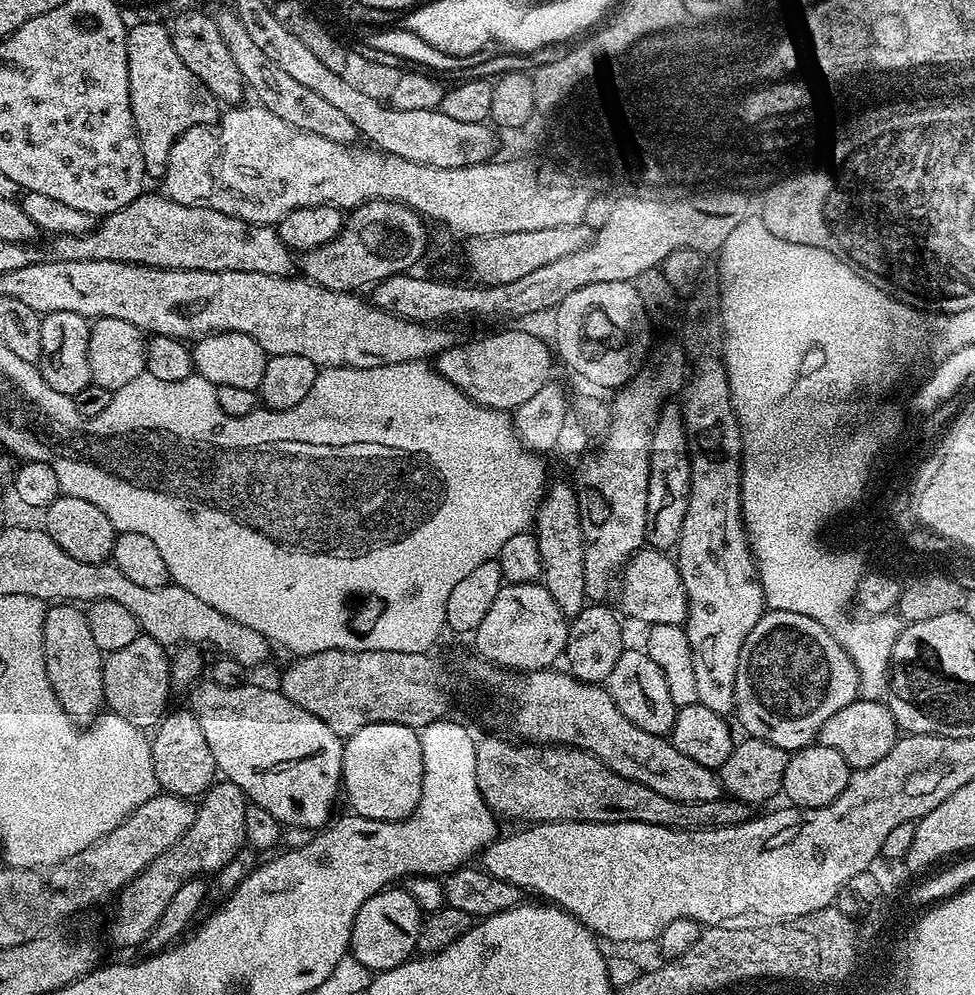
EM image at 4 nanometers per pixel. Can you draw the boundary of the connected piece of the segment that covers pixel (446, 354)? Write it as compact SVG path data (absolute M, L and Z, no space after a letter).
M508 328L505 332L472 340L469 344L453 344L435 357L434 367L442 374L442 378L449 380L476 404L511 413L533 394L538 394L544 384L549 383L551 360L554 358L549 345L547 348L534 333L523 332L520 328Z

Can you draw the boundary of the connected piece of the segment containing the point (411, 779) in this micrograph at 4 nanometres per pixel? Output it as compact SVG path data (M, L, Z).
M371 724L362 726L344 740L342 758L342 792L348 795L348 804L355 815L371 820L404 820L418 806L422 794L422 742L419 731L397 724Z

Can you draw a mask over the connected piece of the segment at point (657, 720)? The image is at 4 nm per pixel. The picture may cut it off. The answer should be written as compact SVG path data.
M632 646L625 647L623 654L614 662L614 670L610 670L606 681L606 687L610 698L638 726L643 732L649 732L655 736L667 737L671 733L676 721L677 706L674 698L670 698L670 690L666 687L666 677L658 665L649 658L647 651L640 652Z

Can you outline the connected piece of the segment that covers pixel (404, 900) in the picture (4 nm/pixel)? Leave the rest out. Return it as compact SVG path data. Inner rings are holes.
M389 886L362 902L362 910L352 923L351 957L366 965L371 973L385 972L399 964L413 959L416 943L424 925L426 913L410 895L407 887Z

